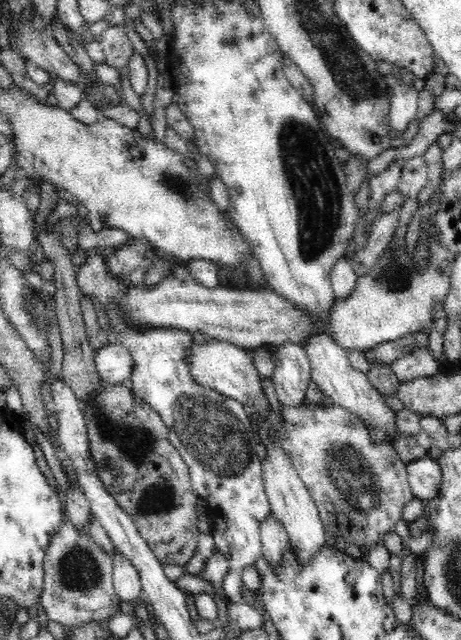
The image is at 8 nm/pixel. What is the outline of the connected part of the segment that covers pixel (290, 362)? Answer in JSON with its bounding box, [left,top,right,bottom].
[271,342,311,405]

